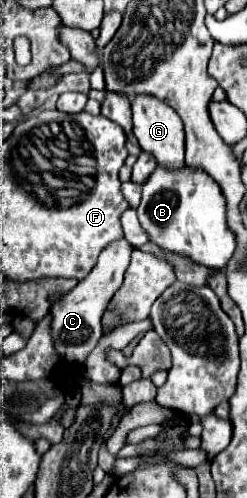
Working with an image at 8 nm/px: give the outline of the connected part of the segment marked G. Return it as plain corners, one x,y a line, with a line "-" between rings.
146,95
132,97
130,107
132,107
132,125
134,125
132,131
140,147
152,153
158,159
158,163
164,167
182,167
184,165
184,129
178,113
174,113
174,109
168,109
164,101
158,101
158,97
146,97

